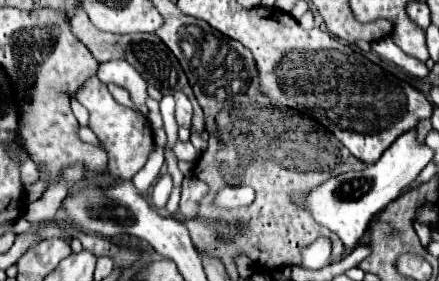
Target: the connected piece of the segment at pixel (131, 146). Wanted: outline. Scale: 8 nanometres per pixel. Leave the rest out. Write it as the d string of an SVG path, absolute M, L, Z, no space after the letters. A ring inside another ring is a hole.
M98 77L88 79L88 83L84 83L82 89L76 93L76 99L88 109L90 129L96 133L96 137L100 139L100 143L108 151L110 175L132 179L144 167L144 163L146 163L146 159L154 147L152 129L150 129L146 117L142 117L140 113L116 103L114 97L110 95L110 91L106 89L106 85Z

